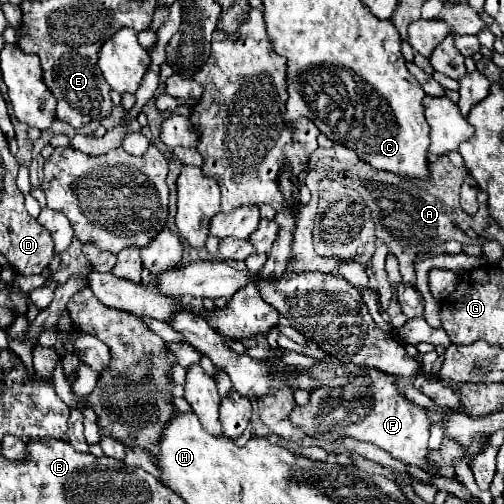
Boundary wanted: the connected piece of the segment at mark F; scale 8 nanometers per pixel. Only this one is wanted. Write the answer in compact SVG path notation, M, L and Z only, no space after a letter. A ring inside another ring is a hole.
M360 367L358 371L340 379L336 387L320 387L312 391L308 405L296 407L290 413L290 419L314 439L334 441L348 435L358 441L374 443L388 451L394 459L432 473L432 465L426 465L432 419L424 407L412 403L400 393L394 375Z

